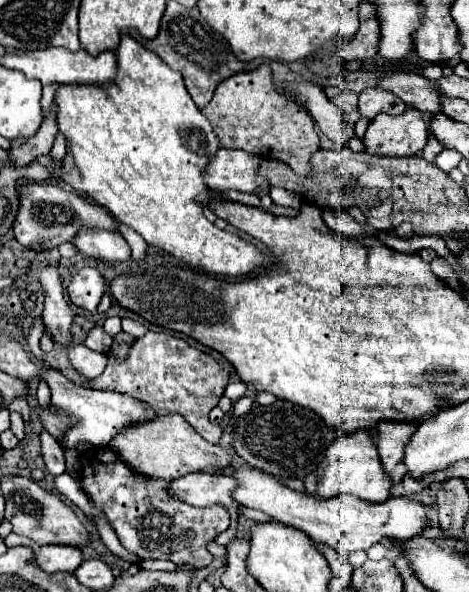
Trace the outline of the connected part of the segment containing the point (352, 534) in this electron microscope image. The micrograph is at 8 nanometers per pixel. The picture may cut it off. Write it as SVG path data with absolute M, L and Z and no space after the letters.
M229 467L229 471L221 471L221 473L233 473L233 477L241 481L241 487L237 487L235 493L237 503L241 503L243 507L259 509L271 515L275 521L303 531L315 543L325 543L333 547L341 555L347 555L351 551L367 551L371 545L381 543L383 539L393 545L401 545L403 541L421 537L429 523L425 515L425 503L407 497L389 497L381 505L369 505L367 501L361 501L359 497L353 495L341 495L341 497L321 501L313 495L291 491L289 487L281 485L275 477L259 469Z

